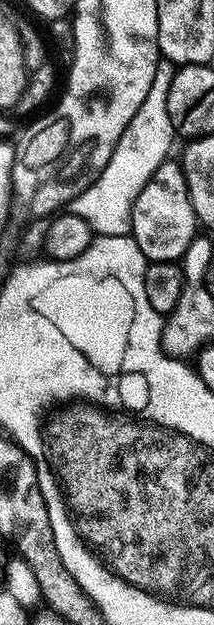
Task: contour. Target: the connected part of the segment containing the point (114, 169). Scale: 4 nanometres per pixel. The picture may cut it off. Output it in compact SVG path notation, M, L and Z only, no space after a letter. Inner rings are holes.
M159 60L156 79L152 79L152 87L148 87L148 99L144 99L140 111L132 115L132 123L124 135L120 135L120 143L116 143L104 171L81 195L70 201L69 212L80 215L91 227L111 225L114 229L125 230L134 200L153 179L157 168L171 156L176 134L172 119L168 119L168 87L172 87L175 68L171 61Z

